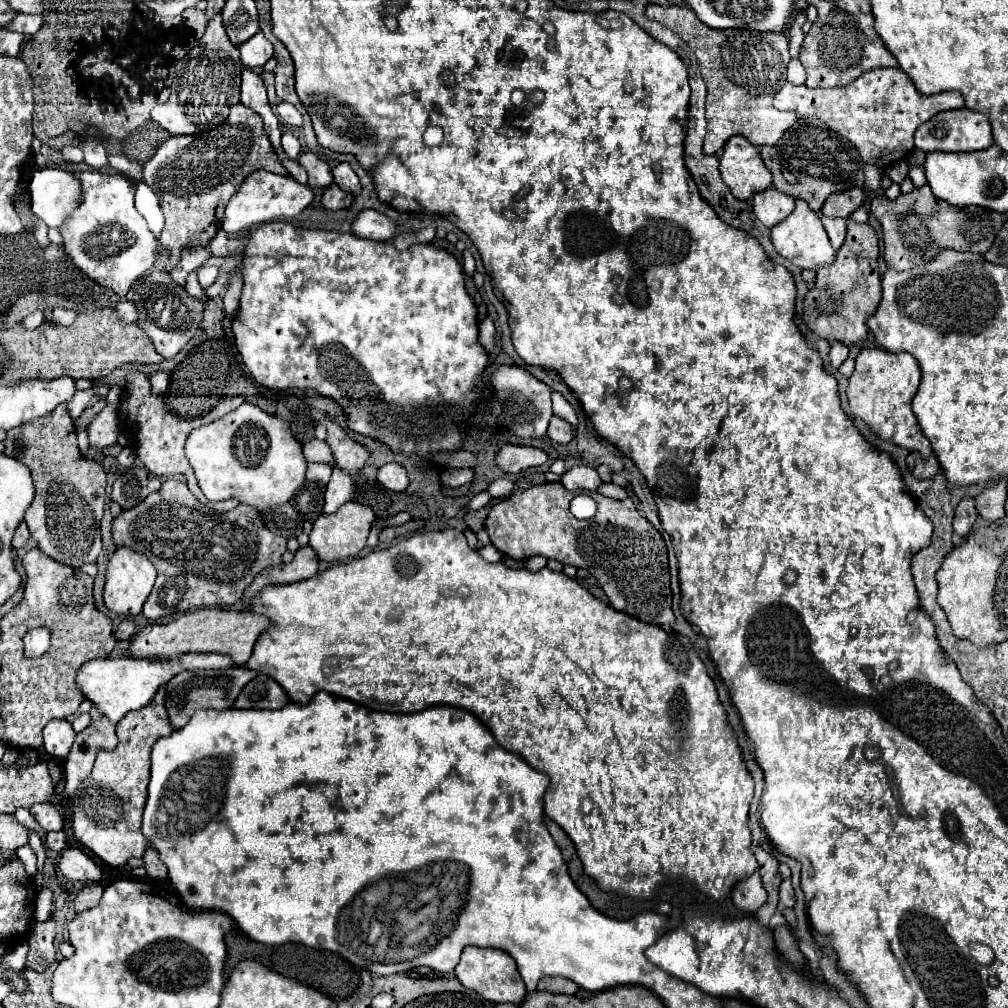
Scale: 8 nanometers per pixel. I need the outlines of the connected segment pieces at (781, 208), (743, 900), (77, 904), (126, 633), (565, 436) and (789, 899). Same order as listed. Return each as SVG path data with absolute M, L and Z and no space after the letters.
M766 188L764 192L754 194L754 214L768 228L782 222L792 210L794 198L776 188Z
M754 872L752 876L740 880L732 888L732 902L748 914L754 914L766 902L766 890L762 886L760 874Z
M100 884L84 886L84 888L76 894L76 900L74 900L74 908L76 908L76 912L80 914L80 912L84 912L84 910L94 908L94 906L100 902L102 892L104 892L104 888L102 888Z
M122 620L122 622L118 624L118 628L114 630L114 638L116 638L116 640L130 640L136 630L138 630L138 626L136 626L132 620Z
M552 416L550 426L548 426L548 436L550 436L550 440L554 440L558 444L568 444L572 440L574 432L572 432L572 428L566 420L562 420L558 416Z
M784 880L780 884L780 904L784 904L786 908L794 906L794 888L792 888L790 880Z

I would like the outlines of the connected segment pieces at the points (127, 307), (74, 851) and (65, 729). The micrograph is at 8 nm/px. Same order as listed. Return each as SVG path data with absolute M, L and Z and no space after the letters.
M122 300L116 304L116 312L124 322L136 322L136 306L128 300Z
M66 848L62 852L60 870L68 880L74 880L74 882L88 882L90 884L90 882L102 880L100 866L80 848Z
M50 720L44 728L44 750L56 760L66 760L76 732L68 720Z

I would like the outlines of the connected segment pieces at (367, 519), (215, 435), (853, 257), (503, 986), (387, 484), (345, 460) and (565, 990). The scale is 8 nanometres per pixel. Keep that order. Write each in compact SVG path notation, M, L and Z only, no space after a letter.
M346 502L334 514L322 514L314 522L314 528L310 534L310 546L318 552L320 560L324 562L338 562L338 560L354 558L360 550L364 550L366 538L368 538L368 532L374 520L376 516L370 506L364 506L358 502Z
M244 402L220 420L196 428L186 440L186 458L210 502L236 498L256 510L286 504L302 486L306 458L302 444L292 436L288 422Z
M852 218L846 220L848 234L838 250L834 264L818 268L816 284L804 300L804 320L808 328L830 342L862 344L868 334L866 318L878 308L882 288L878 272L878 236L870 224L858 224Z
M466 946L462 952L462 960L456 966L456 978L462 982L462 986L466 986L468 990L478 992L480 996L484 996L490 1002L510 1002L510 1004L522 1004L524 996L526 996L526 988L524 982L520 980L520 974L516 970L516 964L512 960L512 956L508 956L502 950L494 950L494 948L478 948L478 946Z
M390 462L390 464L384 464L380 470L378 470L378 482L386 488L386 490L392 490L392 492L404 492L408 488L408 474L404 470L404 466L396 464L396 462Z
M330 418L322 420L324 426L328 426L328 438L326 442L330 444L332 452L334 452L334 460L338 468L344 468L348 472L360 470L364 466L364 462L370 456L370 450L358 442L354 442L342 426L338 426L336 422L332 422Z
M546 976L538 982L538 990L546 990L546 992L552 992L552 994L576 994L578 986L572 980L562 978L562 976L558 976L558 978Z

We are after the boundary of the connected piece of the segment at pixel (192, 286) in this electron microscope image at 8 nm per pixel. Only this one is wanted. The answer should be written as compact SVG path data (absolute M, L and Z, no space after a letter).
M196 272L190 274L190 278L188 278L188 282L186 282L186 292L188 292L194 300L204 300L204 302L206 302L204 290L200 288L200 284L196 284Z

